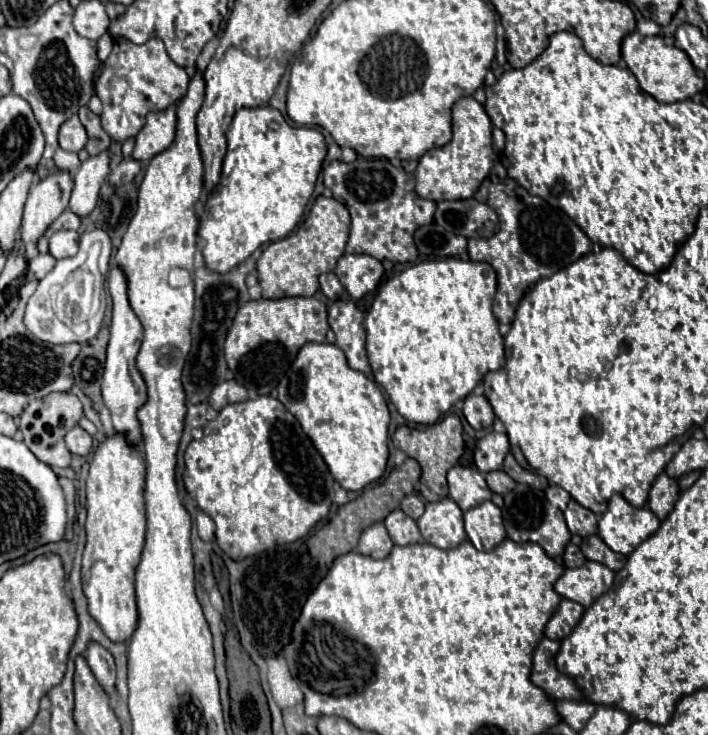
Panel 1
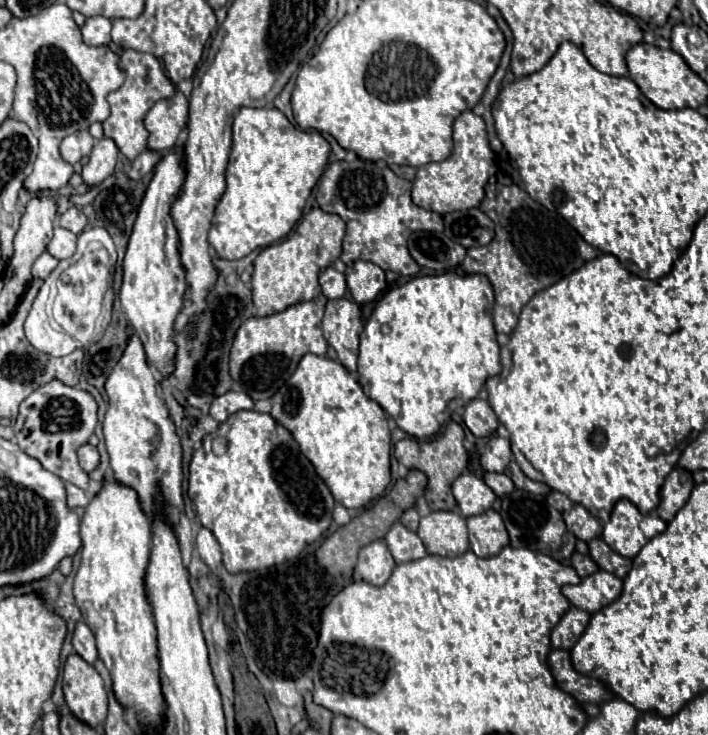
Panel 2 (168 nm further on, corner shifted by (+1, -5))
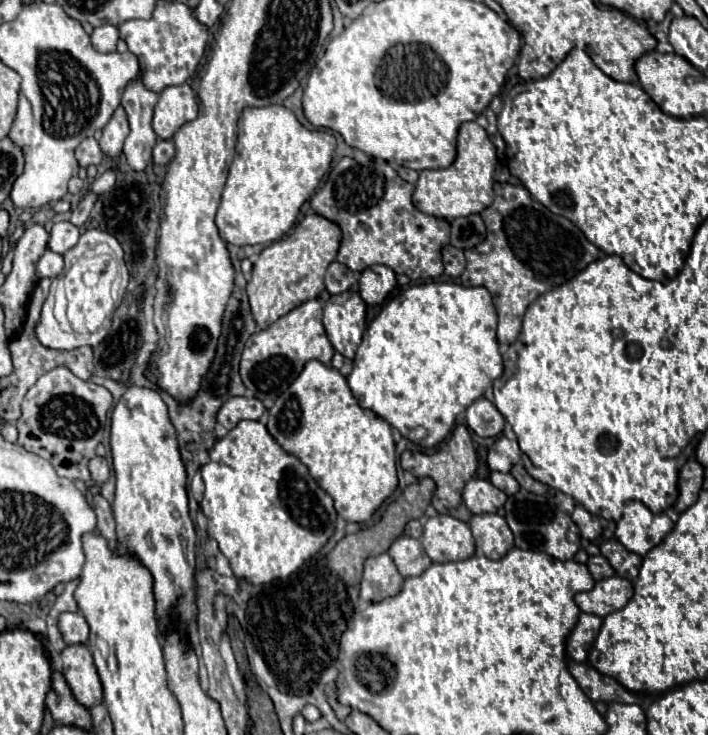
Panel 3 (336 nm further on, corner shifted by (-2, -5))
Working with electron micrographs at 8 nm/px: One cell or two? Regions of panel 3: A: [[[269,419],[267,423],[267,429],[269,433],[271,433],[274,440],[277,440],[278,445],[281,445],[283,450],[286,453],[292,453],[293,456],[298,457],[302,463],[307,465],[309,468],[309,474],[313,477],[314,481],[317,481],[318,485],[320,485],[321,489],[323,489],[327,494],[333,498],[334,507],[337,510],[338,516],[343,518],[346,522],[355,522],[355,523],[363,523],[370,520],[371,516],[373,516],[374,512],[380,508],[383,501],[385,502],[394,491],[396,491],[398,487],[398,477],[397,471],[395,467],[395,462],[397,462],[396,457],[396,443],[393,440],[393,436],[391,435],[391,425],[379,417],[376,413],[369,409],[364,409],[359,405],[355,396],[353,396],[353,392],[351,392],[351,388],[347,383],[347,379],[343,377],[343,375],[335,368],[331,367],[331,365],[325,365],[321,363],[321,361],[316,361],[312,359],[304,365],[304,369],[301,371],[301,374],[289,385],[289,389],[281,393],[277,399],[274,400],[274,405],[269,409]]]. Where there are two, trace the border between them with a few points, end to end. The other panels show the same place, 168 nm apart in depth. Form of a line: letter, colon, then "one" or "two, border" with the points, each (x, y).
A: one

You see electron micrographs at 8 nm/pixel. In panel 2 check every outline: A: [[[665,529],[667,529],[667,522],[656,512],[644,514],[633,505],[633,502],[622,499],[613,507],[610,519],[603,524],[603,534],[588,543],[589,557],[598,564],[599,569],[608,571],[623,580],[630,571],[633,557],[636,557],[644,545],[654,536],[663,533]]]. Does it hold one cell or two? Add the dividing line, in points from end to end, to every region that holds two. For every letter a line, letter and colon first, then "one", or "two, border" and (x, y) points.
A: two, border (601, 535), (603, 540), (613, 550), (623, 556), (632, 558)

